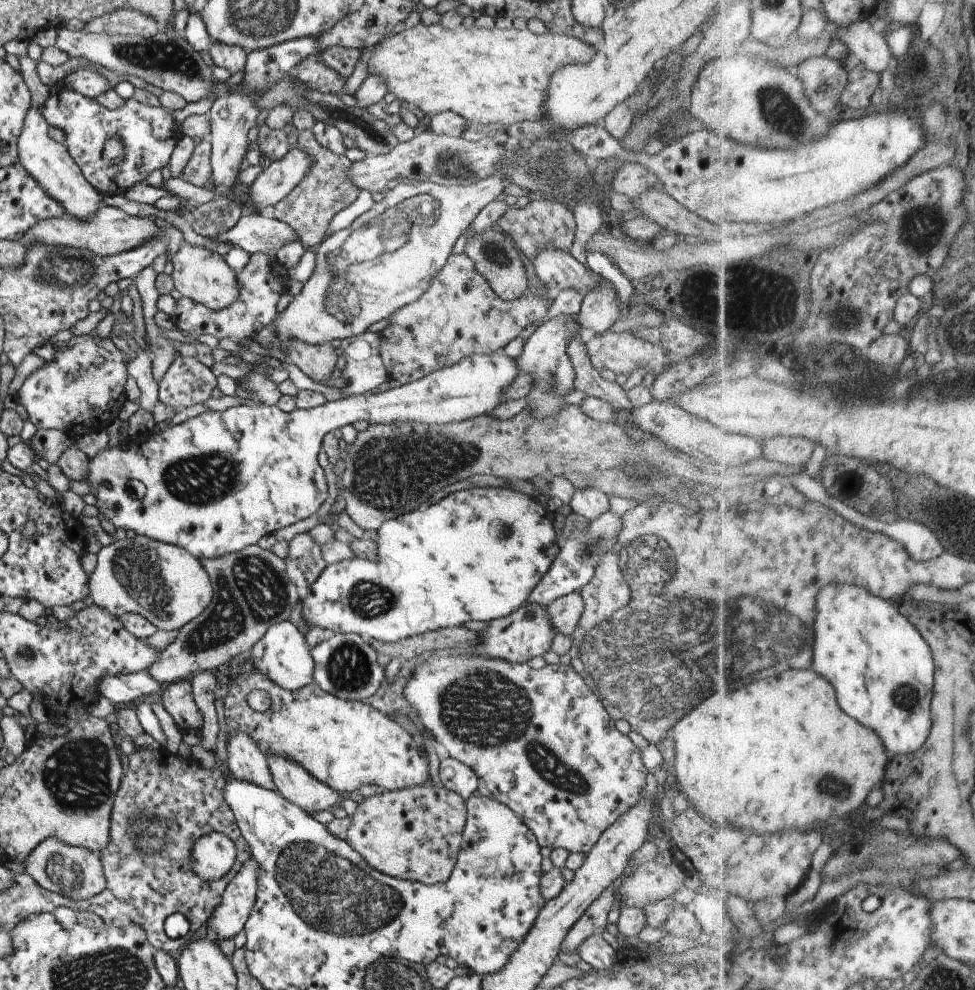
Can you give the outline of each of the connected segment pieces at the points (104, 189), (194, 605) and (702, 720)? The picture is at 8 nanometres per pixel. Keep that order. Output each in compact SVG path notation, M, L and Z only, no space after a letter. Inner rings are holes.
M59 83L50 87L41 113L50 127L59 128L65 134L70 156L86 180L103 195L124 195L131 186L146 181L153 170L169 165L171 154L183 136L174 114L162 106L143 105L132 98L123 107L110 110L95 98L68 90ZM110 135L118 135L124 141L126 156L122 164L113 165L103 158L103 144Z
M146 535L125 537L103 546L97 554L97 565L89 576L91 601L113 617L138 613L161 631L178 631L193 618L200 616L212 602L213 584L203 564L181 546L154 540Z
M814 668L788 670L780 678L756 679L756 682L740 687L740 690L734 690L730 694L726 694L726 692L712 694L690 707L671 728L670 735L674 739L675 746L674 766L670 770L672 781L676 782L685 794L689 806L694 807L704 818L712 822L736 825L745 829L750 828L750 830L758 830L758 832L780 832L786 828L802 828L802 826L814 824L818 820L831 821L836 824L837 820L854 812L864 802L866 803L872 790L881 787L892 757L880 735L862 724L857 718L846 714L840 704L834 683Z

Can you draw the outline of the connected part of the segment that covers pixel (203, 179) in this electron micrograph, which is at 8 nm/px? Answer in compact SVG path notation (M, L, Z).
M202 141L198 146L194 148L194 153L188 164L184 166L182 170L181 178L188 180L190 184L201 188L208 188L208 190L214 190L215 193L220 193L221 190L217 189L212 182L212 165L211 160L211 142Z

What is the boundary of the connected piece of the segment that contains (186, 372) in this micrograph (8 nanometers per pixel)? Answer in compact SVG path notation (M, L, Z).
M174 358L172 366L160 382L160 399L178 412L188 406L203 404L213 396L216 376L196 358Z

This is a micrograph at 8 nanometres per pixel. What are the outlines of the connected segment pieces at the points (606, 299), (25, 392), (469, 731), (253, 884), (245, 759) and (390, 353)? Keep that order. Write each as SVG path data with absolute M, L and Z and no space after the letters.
M605 279L584 296L580 314L576 316L582 329L590 328L596 334L611 330L622 317L620 302L614 286Z
M89 335L74 336L69 340L69 348L64 352L56 352L53 362L46 362L45 366L30 374L24 380L22 388L18 390L16 402L22 403L27 410L29 420L38 429L63 430L76 438L84 436L91 431L107 429L119 418L121 408L128 398L125 393L125 384L128 378L126 363L131 359L126 356L113 340L102 339Z
M457 649L438 650L419 657L423 657L424 660L419 662L413 676L403 688L405 700L416 708L419 712L419 719L423 722L426 730L432 732L435 740L448 750L448 754L453 759L469 766L476 773L477 790L481 796L493 798L493 800L508 806L534 833L540 848L548 846L548 848L564 849L569 853L582 853L586 856L598 842L602 833L641 800L642 791L646 786L646 776L650 772L642 761L641 749L634 745L628 735L617 729L615 720L610 717L601 699L593 693L583 676L572 664L547 664L541 669L534 669L527 663L511 663L477 657L475 654Z
M250 859L243 864L244 868L240 869L234 878L228 883L226 890L224 891L220 905L213 911L213 914L208 920L208 928L216 932L216 938L220 940L228 940L229 938L235 938L237 934L240 934L244 930L246 920L250 917L252 906L257 899L257 878L258 869L254 859Z
M238 732L228 735L227 751L228 766L235 779L277 792L267 758L251 736Z
M450 254L446 265L432 280L428 290L415 302L394 310L386 319L388 324L380 333L380 358L386 368L388 378L407 384L424 376L429 376L440 368L452 366L470 354L487 354L505 348L508 342L520 337L521 332L531 324L539 324L552 305L554 294L543 289L544 294L524 292L516 300L504 301L494 293L490 284L466 254Z

